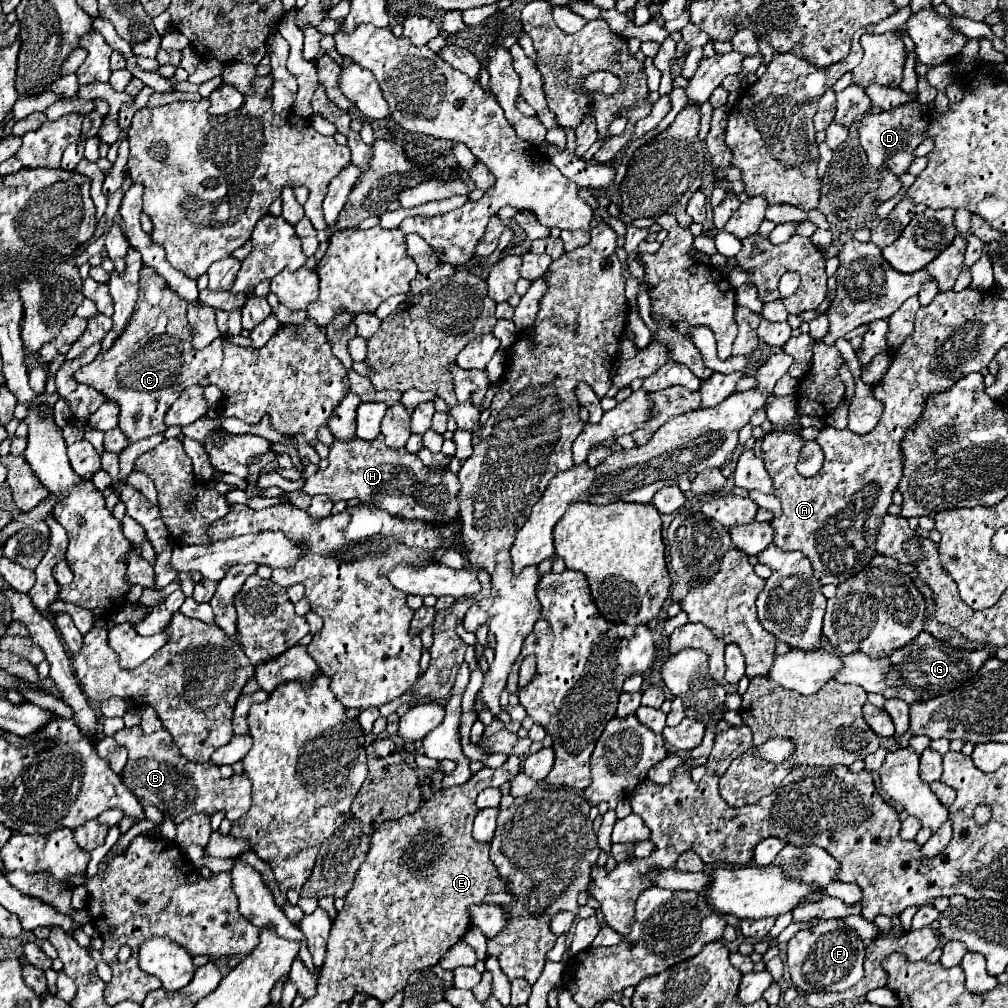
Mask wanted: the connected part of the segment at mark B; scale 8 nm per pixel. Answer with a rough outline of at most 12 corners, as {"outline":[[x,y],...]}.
{"outline":[[124,728],[124,784],[174,824],[252,806],[244,774],[184,760],[170,732]]}

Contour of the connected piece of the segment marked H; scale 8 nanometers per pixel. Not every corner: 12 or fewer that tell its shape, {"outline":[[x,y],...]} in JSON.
{"outline":[[334,440],[302,492],[402,520],[460,520],[458,476],[406,448]]}

